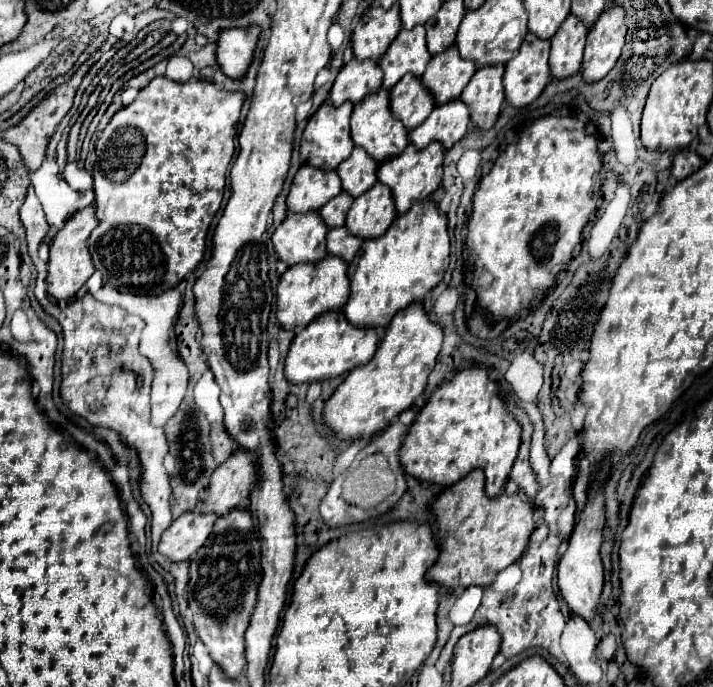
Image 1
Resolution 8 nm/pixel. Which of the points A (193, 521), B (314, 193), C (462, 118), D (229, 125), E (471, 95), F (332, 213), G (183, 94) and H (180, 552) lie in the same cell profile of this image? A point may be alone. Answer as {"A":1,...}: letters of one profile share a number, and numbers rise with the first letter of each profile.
{"A":1,"B":2,"C":3,"D":4,"E":5,"F":6,"G":4,"H":1}

